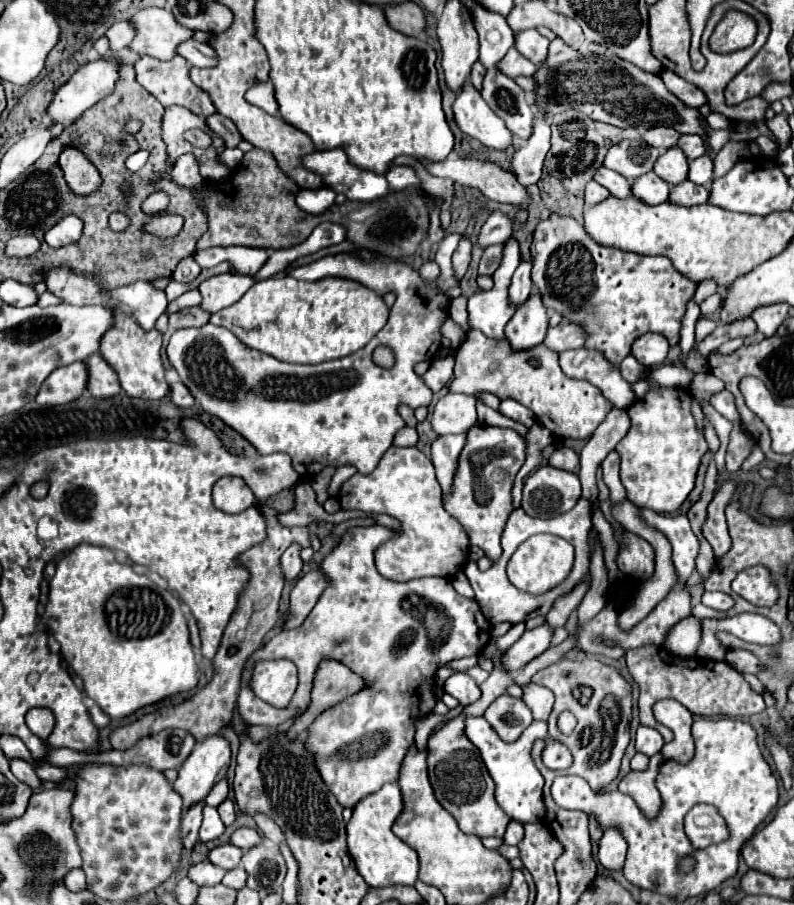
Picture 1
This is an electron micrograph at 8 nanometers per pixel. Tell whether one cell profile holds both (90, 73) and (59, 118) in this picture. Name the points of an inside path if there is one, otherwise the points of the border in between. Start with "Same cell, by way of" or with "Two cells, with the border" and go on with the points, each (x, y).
Same cell, by way of (82, 97)

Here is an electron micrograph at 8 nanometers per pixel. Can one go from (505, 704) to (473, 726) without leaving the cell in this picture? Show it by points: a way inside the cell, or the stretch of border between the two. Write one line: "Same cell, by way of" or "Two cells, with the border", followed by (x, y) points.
Two cells, with the border (483, 716), (490, 724), (490, 727), (497, 733), (497, 736), (506, 743), (517, 741), (535, 720)

